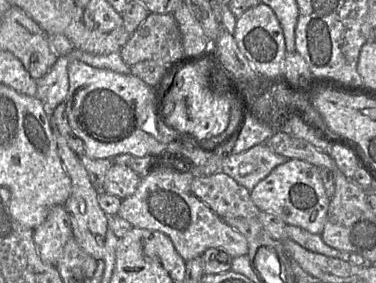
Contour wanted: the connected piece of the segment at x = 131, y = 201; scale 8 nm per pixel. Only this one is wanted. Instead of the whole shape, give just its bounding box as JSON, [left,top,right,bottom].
[118,166,248,262]

